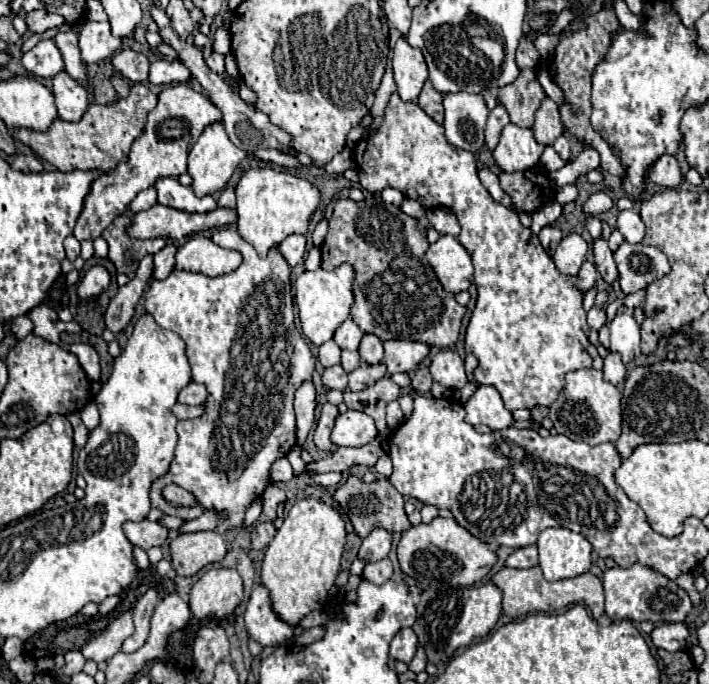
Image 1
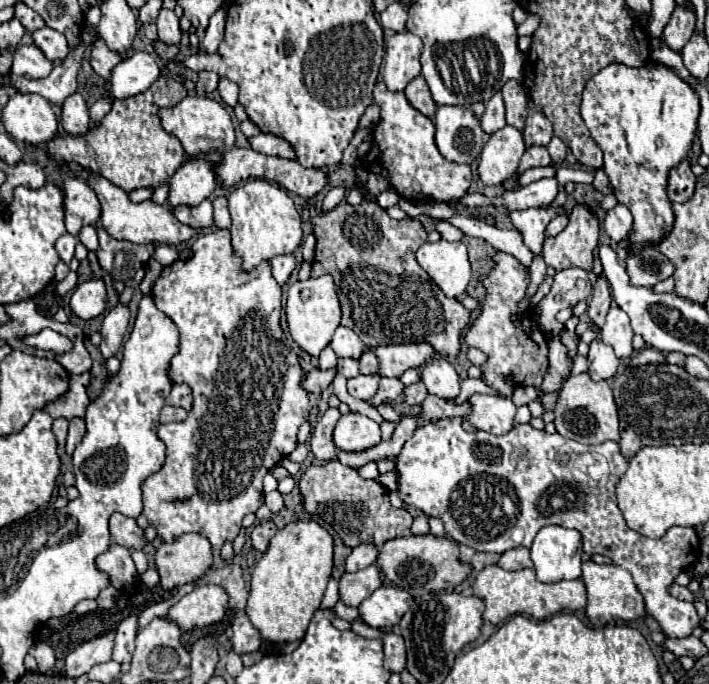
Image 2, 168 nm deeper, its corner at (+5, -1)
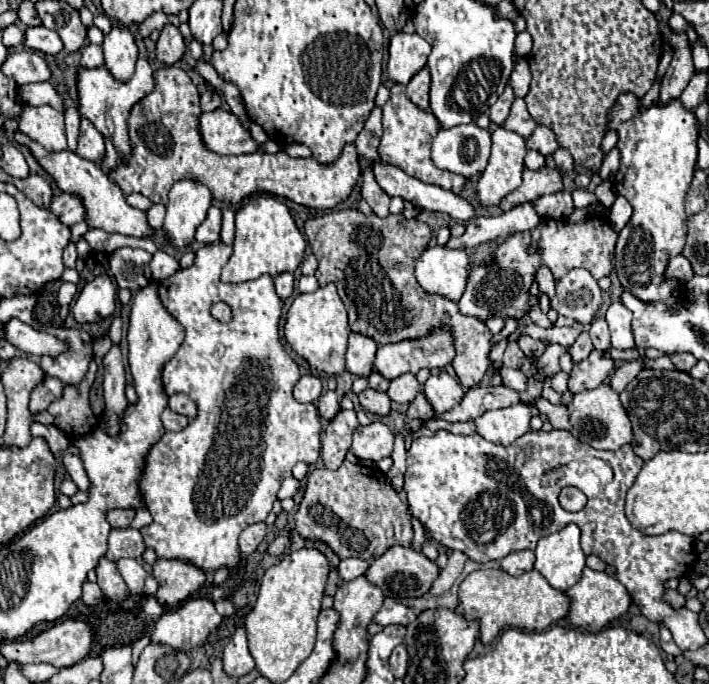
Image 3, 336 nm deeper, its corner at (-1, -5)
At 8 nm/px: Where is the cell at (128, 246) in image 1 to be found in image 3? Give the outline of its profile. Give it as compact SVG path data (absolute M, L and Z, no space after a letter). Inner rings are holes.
M121 247L115 253L111 253L109 271L119 287L137 291L151 283L151 269L149 269L151 257L153 255L143 249Z

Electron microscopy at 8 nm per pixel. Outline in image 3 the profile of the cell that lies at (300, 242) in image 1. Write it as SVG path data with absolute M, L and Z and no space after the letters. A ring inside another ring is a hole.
M281 273L279 277L273 277L275 291L281 301L285 301L293 293L293 273Z

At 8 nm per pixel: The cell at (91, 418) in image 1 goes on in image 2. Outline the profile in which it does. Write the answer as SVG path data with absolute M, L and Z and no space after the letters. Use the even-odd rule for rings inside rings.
M77 417L77 419L73 419L69 423L69 435L67 435L67 453L69 455L73 453L77 443L85 437L85 433L87 433L87 425L85 425L85 421L81 417Z

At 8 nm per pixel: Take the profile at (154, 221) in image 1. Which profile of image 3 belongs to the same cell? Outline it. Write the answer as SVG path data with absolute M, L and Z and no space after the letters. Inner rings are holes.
M15 131L13 139L25 147L31 149L33 157L37 159L37 163L55 179L57 187L63 193L73 193L75 197L79 197L83 201L85 207L85 223L89 227L99 227L107 233L121 233L121 235L133 235L133 237L149 237L153 231L147 225L147 215L131 205L127 205L123 191L119 189L117 183L113 183L101 169L97 163L81 159L77 153L71 151L59 151L59 153L51 153L45 151L39 143L31 141L25 133Z

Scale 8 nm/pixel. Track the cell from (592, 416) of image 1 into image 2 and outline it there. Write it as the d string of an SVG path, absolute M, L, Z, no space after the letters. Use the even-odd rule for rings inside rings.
M589 373L571 375L563 383L553 413L555 413L553 423L557 427L557 433L567 439L573 439L585 445L601 445L605 441L619 441L619 417L617 417L617 407L613 401L613 391L607 381L597 383L589 377Z

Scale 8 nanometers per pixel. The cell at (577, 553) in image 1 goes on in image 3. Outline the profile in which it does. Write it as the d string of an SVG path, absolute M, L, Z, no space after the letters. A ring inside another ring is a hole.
M571 523L557 533L541 537L535 547L535 569L549 581L551 587L559 591L573 587L585 567L579 533L579 527Z

